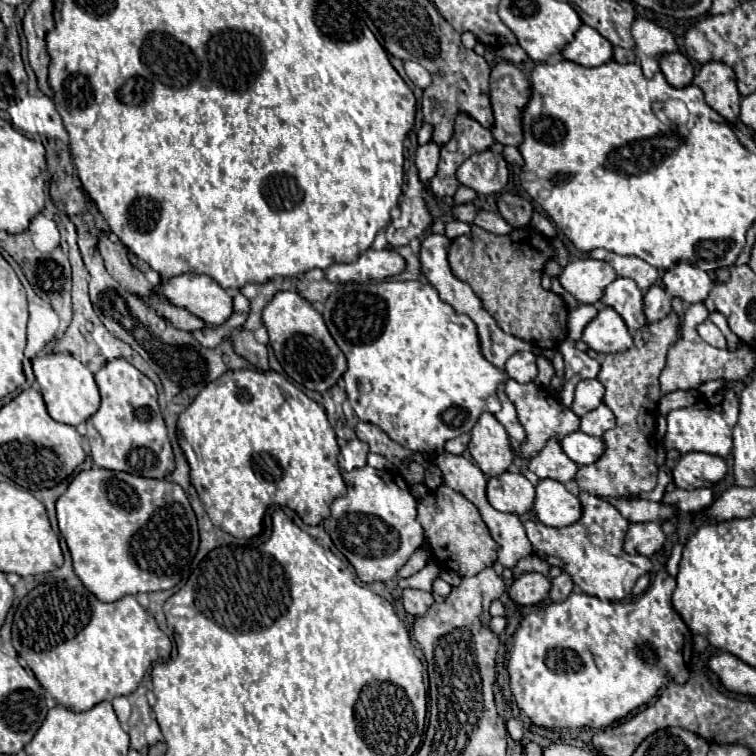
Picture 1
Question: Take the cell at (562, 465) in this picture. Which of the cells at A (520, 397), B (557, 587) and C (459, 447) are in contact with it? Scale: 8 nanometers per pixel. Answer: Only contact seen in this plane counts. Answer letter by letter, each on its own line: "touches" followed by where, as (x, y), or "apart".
A: touches (542, 448)
B: apart
C: apart

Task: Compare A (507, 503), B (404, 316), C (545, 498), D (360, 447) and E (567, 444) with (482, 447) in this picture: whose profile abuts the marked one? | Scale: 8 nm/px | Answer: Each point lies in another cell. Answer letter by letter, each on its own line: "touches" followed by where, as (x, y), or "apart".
A: touches (500, 473)
B: touches (479, 417)
C: apart
D: apart
E: apart

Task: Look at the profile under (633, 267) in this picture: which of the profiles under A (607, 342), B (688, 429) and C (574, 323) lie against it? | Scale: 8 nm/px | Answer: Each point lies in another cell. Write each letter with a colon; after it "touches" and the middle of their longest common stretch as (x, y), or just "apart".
A: apart
B: apart
C: apart

